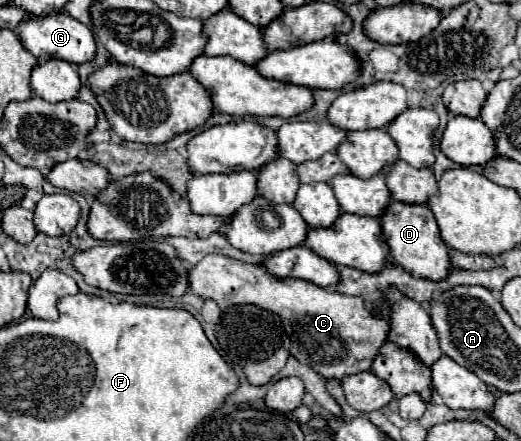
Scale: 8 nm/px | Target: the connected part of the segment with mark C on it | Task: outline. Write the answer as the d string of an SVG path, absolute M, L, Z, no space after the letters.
M207 255L189 273L191 291L215 301L221 309L229 305L257 305L281 317L281 325L291 339L291 355L309 365L325 379L343 379L347 375L371 371L381 345L389 337L389 321L369 311L361 297L341 295L317 287L303 279L275 277L263 265L249 265L225 255Z

